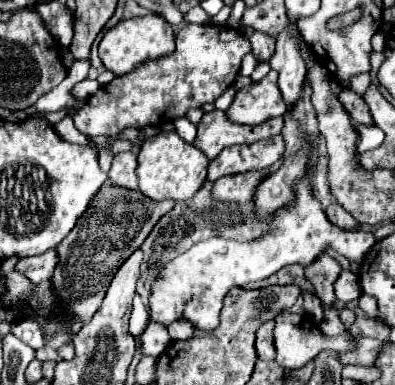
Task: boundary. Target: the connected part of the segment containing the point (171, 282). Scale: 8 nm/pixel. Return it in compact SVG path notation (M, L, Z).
M313 139L311 145L313 147L311 147L309 171L297 183L297 201L277 211L271 231L263 233L255 241L249 241L247 245L223 237L201 241L157 271L149 295L151 321L167 327L173 321L185 319L191 321L201 331L213 331L219 325L219 311L223 307L223 299L233 287L243 287L247 283L261 281L291 263L309 265L311 261L315 261L319 253L325 251L325 247L339 251L349 261L363 261L365 253L375 245L375 237L373 233L365 231L345 231L327 221L327 215L321 209L321 203L315 199L309 185L311 183L309 179L313 175L313 165L317 163L317 153L315 153L317 139Z

